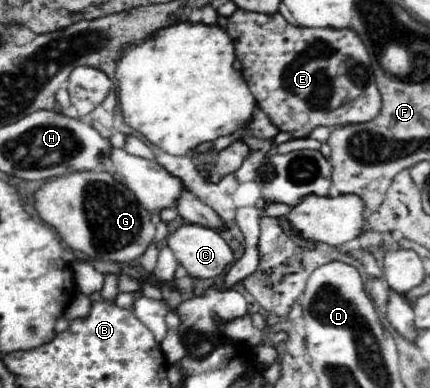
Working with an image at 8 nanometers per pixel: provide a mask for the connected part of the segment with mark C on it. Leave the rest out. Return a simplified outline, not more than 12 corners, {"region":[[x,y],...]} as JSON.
{"region":[[180,225],[168,247],[194,279],[234,263],[214,229]]}

